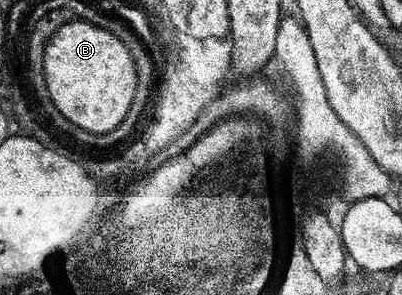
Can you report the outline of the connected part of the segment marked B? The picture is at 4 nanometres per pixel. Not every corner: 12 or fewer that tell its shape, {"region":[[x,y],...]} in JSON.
{"region":[[67,21],[44,76],[61,115],[117,128],[137,92],[122,37]]}

